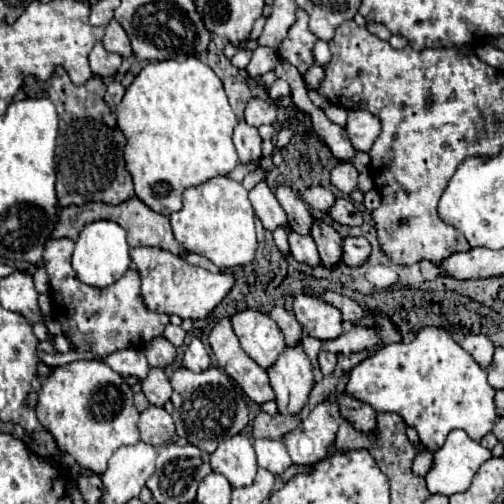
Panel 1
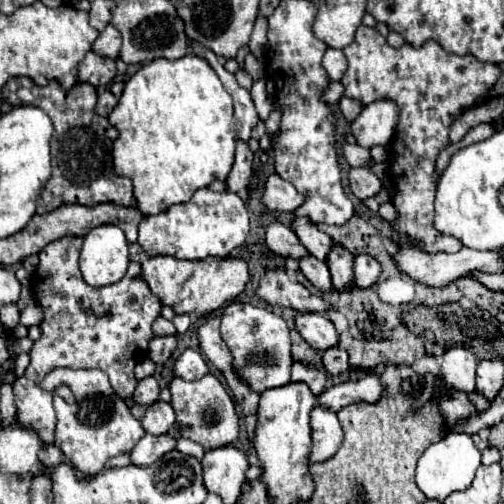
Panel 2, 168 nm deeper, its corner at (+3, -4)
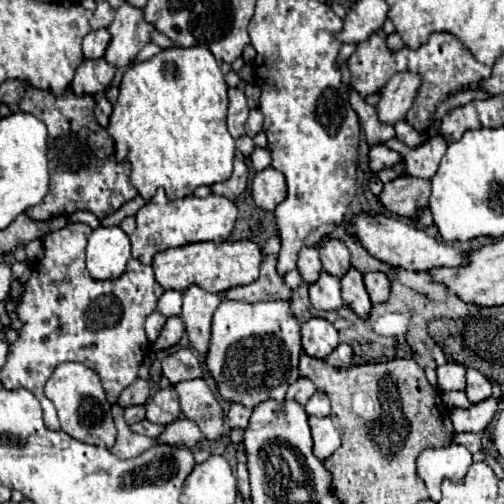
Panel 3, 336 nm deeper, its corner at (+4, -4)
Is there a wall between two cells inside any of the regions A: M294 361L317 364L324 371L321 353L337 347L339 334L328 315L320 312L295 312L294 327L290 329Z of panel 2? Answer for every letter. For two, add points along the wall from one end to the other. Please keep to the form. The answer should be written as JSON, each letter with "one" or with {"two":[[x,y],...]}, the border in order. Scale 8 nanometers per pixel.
{"A":{"two":[[293,327],[306,341],[320,353]]}}

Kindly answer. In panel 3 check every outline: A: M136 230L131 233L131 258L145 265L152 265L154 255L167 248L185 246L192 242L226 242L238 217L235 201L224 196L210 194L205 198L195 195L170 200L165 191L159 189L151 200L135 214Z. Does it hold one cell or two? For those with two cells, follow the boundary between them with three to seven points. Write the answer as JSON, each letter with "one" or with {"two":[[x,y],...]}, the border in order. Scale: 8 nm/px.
{"A":"one"}

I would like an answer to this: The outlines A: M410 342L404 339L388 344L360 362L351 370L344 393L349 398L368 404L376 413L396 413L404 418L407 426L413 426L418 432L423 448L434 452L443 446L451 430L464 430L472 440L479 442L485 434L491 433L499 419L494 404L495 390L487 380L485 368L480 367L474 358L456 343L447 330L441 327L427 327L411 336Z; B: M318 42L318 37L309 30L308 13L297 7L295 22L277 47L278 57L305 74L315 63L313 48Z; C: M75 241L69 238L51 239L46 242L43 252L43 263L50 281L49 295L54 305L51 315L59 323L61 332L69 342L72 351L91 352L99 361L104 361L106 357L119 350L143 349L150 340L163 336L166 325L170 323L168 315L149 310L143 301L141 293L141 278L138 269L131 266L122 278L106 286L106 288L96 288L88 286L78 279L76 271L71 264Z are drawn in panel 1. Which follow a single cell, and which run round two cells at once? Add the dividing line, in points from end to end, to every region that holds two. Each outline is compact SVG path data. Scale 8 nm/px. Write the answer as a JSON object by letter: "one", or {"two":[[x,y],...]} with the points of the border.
{"A":"one","B":"one","C":"one"}

